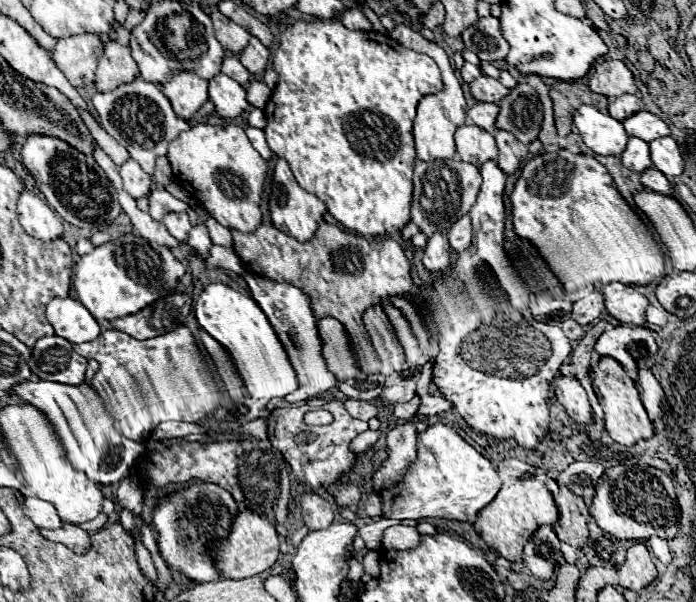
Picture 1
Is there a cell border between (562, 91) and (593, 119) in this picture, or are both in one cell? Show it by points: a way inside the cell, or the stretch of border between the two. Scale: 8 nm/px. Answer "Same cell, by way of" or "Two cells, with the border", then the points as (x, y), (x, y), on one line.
Two cells, with the border (575, 132), (573, 116), (577, 108), (580, 108), (584, 105), (594, 106), (594, 108), (602, 112), (602, 114), (609, 114)

